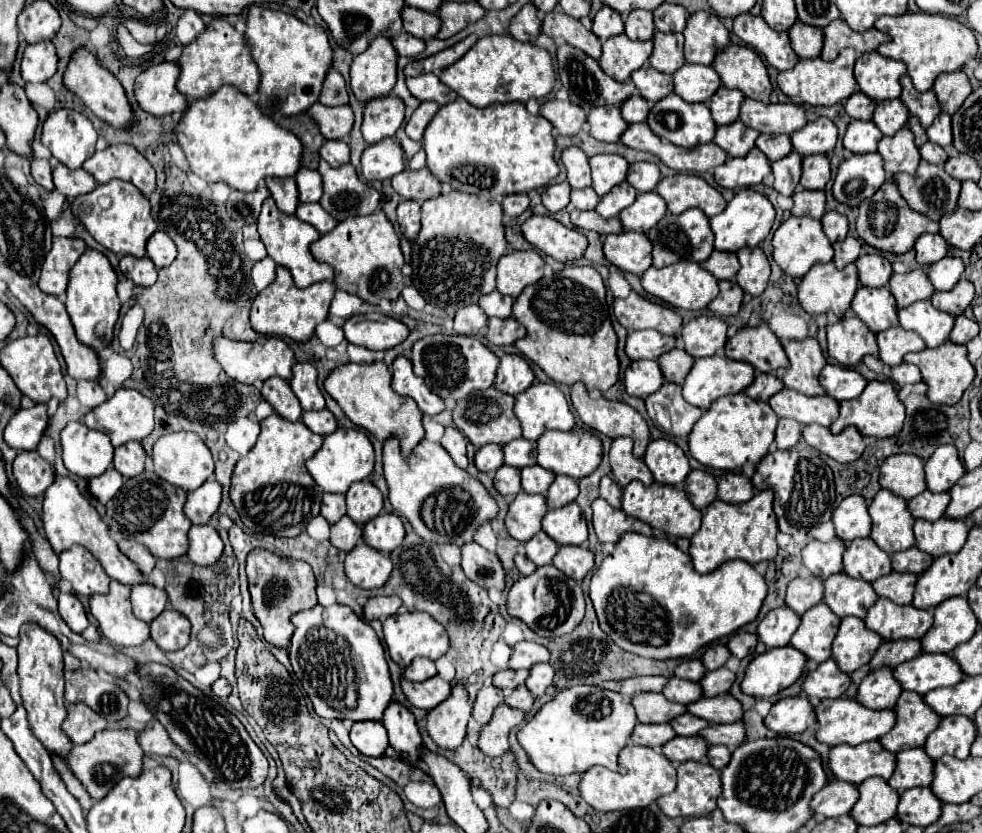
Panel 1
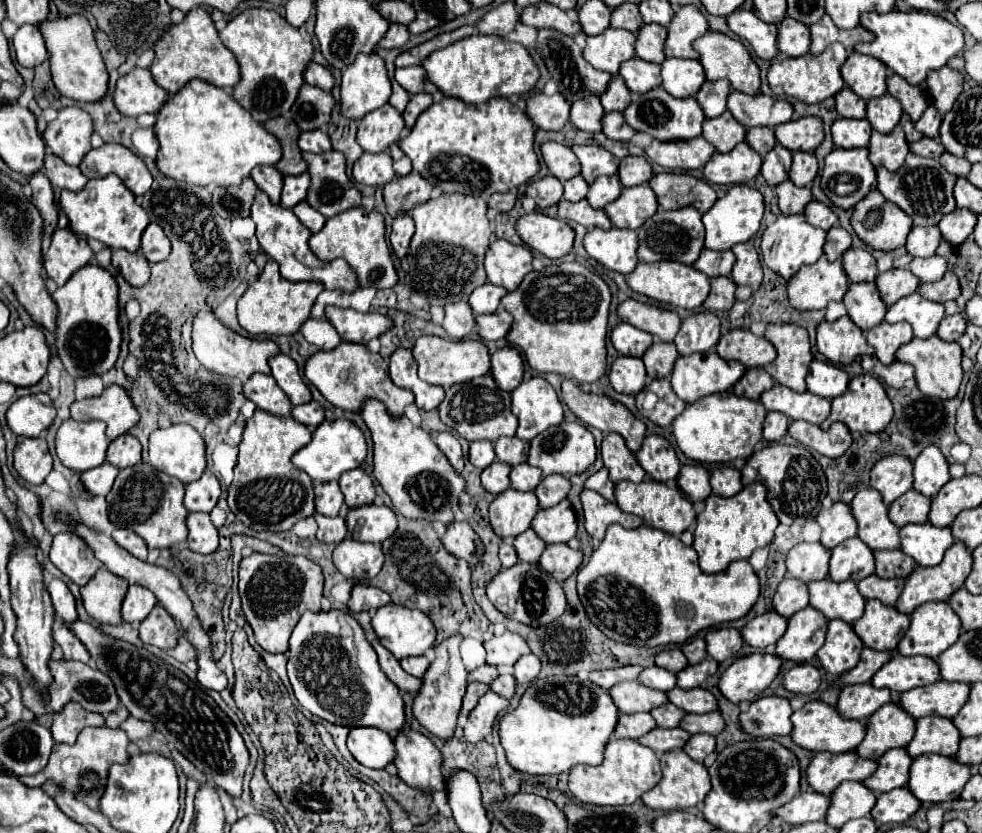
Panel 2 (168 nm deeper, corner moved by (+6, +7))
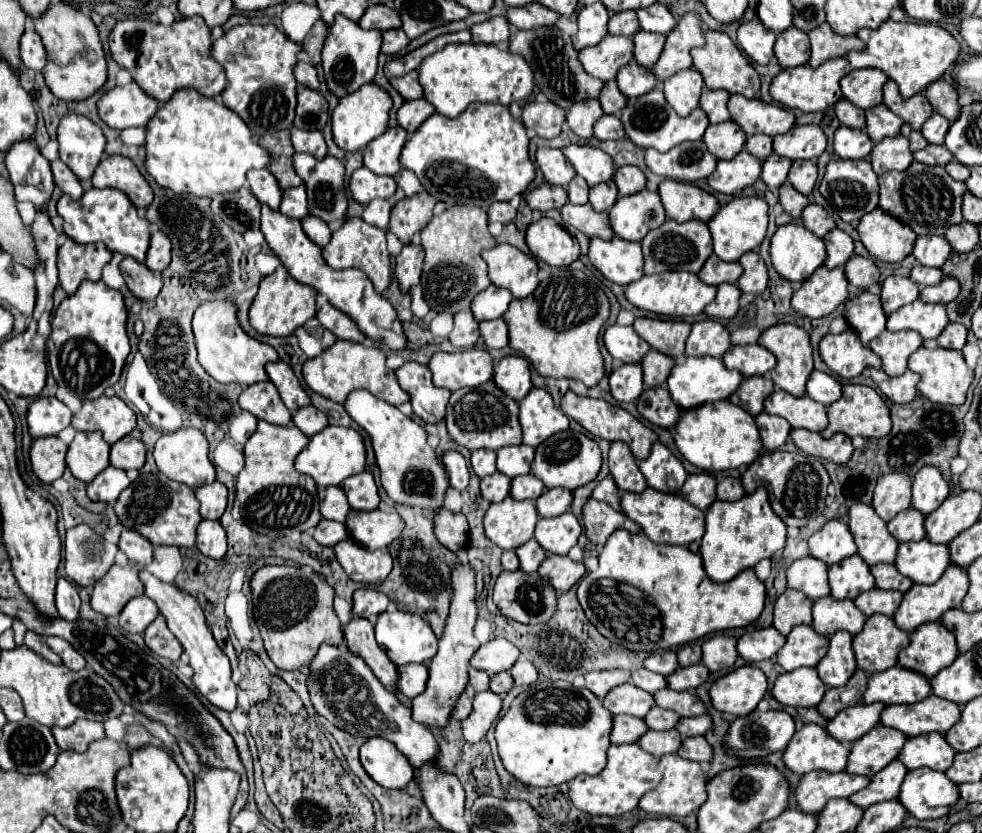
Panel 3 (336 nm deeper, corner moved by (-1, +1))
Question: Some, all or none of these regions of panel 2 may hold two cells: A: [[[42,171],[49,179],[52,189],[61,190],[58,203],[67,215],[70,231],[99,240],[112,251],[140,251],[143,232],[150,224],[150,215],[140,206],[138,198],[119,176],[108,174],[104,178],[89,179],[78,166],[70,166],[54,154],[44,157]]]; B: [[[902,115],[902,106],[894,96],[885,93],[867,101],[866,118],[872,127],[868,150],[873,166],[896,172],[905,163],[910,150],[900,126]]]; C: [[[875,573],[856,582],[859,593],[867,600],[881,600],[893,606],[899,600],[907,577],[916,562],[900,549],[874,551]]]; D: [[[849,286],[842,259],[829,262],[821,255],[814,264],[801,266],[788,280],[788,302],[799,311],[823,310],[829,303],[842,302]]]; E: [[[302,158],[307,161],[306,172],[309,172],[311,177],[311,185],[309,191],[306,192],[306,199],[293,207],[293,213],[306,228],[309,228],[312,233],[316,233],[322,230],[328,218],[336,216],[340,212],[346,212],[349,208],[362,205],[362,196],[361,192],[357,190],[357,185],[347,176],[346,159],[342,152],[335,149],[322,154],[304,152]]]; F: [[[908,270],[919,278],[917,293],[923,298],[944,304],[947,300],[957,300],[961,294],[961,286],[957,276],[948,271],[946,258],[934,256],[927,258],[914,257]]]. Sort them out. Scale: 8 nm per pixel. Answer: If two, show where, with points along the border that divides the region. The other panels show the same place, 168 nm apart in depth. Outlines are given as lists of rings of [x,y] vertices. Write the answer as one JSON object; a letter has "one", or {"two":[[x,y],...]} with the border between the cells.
{"A":{"two":[[90,179],[76,191],[65,188],[61,191]]},"B":{"two":[[899,125],[886,133],[876,129],[872,130]]},"C":{"two":[[874,573],[880,577],[903,577],[905,579]]},"D":"one","E":{"two":[[306,199],[316,209],[327,219]]},"F":{"two":[[948,271],[936,281],[920,283]]}}

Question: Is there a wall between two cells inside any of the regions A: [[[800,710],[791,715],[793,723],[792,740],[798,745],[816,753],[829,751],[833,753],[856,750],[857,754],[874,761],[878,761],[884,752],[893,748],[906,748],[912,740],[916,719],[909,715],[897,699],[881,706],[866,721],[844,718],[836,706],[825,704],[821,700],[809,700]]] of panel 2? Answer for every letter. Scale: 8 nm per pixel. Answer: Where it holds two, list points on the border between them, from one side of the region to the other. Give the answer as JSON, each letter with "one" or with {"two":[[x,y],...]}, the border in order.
{"A":{"two":[[866,721],[864,735],[856,749]]}}

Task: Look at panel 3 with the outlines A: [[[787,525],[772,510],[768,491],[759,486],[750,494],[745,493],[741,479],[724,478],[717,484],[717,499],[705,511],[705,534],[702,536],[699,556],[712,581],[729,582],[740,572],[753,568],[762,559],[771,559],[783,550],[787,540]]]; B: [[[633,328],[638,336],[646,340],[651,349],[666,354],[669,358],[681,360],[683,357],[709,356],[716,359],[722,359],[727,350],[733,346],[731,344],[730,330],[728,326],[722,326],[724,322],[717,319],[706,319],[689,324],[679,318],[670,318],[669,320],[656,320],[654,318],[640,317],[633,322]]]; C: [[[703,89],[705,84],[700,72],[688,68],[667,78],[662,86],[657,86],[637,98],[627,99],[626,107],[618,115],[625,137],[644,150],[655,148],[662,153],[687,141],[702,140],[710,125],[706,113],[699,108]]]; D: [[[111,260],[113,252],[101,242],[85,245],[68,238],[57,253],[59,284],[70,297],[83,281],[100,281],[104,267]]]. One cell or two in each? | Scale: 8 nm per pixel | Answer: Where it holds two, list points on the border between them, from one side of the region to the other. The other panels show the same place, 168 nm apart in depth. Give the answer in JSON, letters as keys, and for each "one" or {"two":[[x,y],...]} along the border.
{"A":{"two":[[745,495],[734,500],[717,499]]},"B":{"two":[[691,325],[684,345],[685,356]]},"C":{"two":[[662,86],[662,93],[667,103],[680,116],[687,115],[695,107],[698,107]]},"D":"one"}

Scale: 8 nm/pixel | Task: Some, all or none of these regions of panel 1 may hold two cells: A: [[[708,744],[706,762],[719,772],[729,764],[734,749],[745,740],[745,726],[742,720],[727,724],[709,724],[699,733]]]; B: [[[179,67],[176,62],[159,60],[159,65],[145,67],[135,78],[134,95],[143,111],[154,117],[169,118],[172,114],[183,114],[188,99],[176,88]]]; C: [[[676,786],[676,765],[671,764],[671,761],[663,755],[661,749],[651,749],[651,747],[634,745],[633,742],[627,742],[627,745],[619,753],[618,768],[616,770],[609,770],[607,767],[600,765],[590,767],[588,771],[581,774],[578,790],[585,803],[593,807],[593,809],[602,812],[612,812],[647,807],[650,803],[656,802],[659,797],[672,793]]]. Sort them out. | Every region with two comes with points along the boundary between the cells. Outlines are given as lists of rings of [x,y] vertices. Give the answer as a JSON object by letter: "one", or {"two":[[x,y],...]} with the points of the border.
{"A":{"two":[[708,745],[723,744],[731,752]]},"B":"one","C":"one"}

